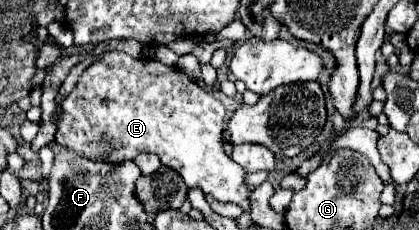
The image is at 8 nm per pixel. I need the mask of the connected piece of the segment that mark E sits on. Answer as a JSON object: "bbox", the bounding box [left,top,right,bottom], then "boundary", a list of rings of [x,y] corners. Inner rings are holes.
{"bbox":[56,52,252,210],"boundary":[[[106,52],[106,56],[84,70],[78,86],[62,100],[62,118],[56,130],[56,142],[74,148],[76,152],[100,160],[134,160],[140,152],[152,152],[162,164],[174,168],[190,190],[200,188],[204,194],[212,194],[216,200],[238,204],[242,210],[250,210],[252,188],[246,184],[248,172],[236,164],[224,152],[224,118],[226,110],[220,100],[200,90],[182,70],[166,66],[150,58],[132,58],[124,52]]]}

